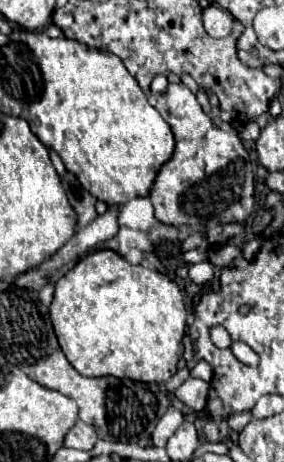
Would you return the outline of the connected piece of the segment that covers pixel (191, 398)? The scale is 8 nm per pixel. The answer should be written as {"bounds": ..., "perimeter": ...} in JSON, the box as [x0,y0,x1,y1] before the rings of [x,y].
{"bounds":[175,377,209,411],"perimeter":[[[189,377],[187,381],[183,381],[177,389],[175,395],[181,403],[185,403],[187,407],[191,407],[193,411],[201,411],[207,405],[207,395],[209,395],[209,383]]]}

